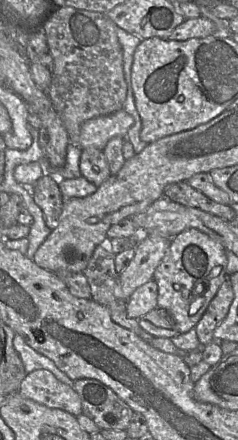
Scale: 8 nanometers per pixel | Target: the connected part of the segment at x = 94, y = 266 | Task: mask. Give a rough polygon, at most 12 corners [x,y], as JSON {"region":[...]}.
{"region":[[98,245],[83,271],[91,299],[109,308],[114,323],[151,344],[154,336],[126,314],[115,296],[114,253]]}

